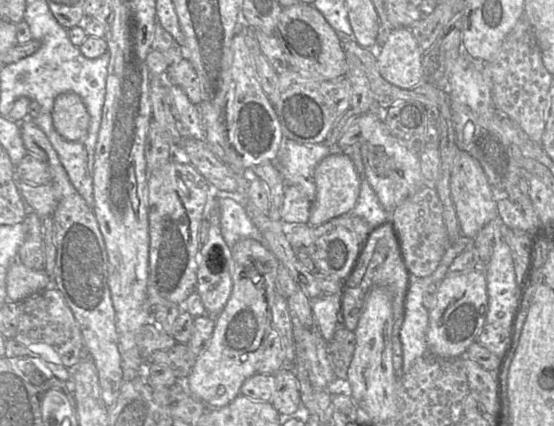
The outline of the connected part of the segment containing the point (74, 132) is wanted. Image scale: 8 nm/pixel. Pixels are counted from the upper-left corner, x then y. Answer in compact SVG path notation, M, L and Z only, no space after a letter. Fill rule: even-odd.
M73 92L62 93L56 97L52 119L56 131L68 141L82 139L90 123L85 104Z

